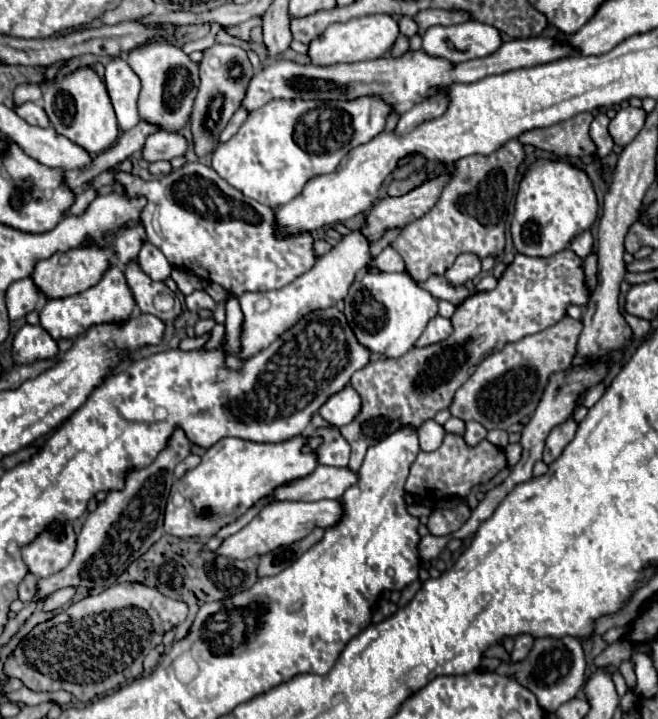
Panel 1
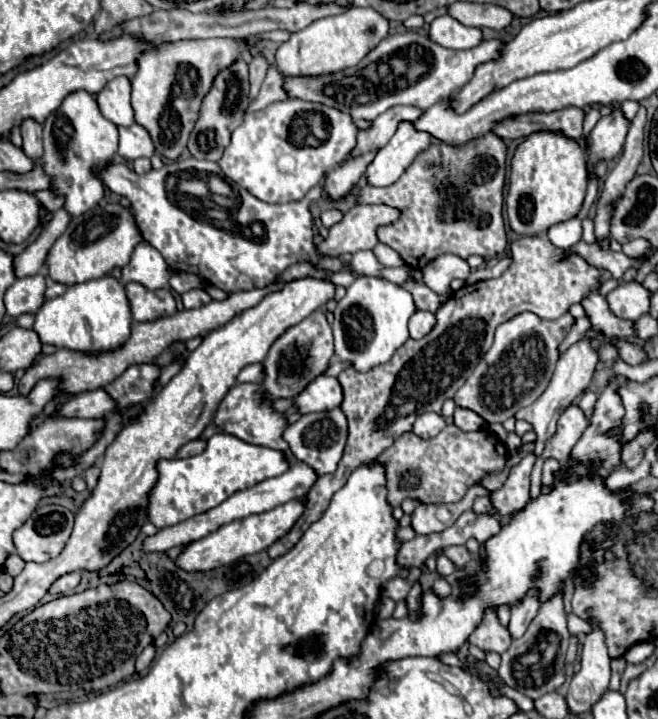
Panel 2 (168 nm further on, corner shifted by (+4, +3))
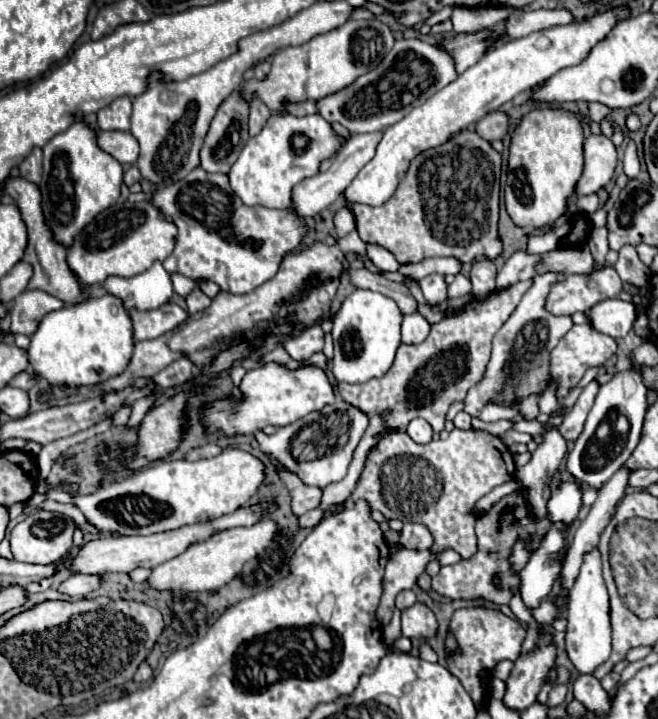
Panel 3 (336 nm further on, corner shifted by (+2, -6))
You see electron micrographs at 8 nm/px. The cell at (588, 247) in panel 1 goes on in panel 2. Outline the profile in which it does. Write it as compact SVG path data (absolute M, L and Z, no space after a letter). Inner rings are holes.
M569 218L565 222L559 222L559 224L553 224L545 236L549 238L549 242L557 248L569 248L573 246L575 242L581 240L581 220L577 218Z

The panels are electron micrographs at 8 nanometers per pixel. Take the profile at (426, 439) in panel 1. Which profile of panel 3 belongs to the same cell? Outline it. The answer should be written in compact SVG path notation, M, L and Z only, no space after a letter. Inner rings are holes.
M413 419L407 427L407 435L415 441L415 443L431 443L433 439L433 429L429 427L429 423L425 419Z

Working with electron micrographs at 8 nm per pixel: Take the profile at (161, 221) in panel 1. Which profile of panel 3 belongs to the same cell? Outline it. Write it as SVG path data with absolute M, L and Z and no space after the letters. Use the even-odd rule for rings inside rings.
M201 167L177 183L153 189L149 201L179 231L173 253L163 261L165 271L181 273L193 281L213 281L221 291L235 295L249 293L273 279L281 267L281 259L297 249L309 233L305 219L297 211L249 207L237 199L227 175L209 175ZM209 185L229 195L229 209L209 197Z

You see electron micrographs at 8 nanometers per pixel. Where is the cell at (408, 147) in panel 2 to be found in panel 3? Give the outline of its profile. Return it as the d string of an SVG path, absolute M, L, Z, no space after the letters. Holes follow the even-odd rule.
M617 5L609 7L607 11L595 13L593 17L581 17L561 27L535 31L527 37L513 39L501 47L495 47L481 61L461 73L453 83L449 83L437 95L427 99L421 107L415 107L407 117L383 131L383 139L377 145L375 157L359 171L353 183L345 189L347 201L383 205L395 193L413 157L417 157L421 151L439 147L459 131L477 123L477 119L485 117L489 111L497 111L503 103L511 101L515 95L531 87L541 85L557 71L583 63L589 51L601 39L605 39L605 35L609 35L609 31L613 31L619 21L627 17L631 17L631 9L627 5Z

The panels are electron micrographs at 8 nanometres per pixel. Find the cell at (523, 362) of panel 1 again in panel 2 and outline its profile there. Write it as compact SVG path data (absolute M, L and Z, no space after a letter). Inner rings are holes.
M581 304L571 306L569 312L557 320L545 320L533 312L523 312L499 324L495 330L493 346L481 358L481 362L477 364L469 380L457 390L453 398L455 404L477 412L489 424L495 424L495 422L501 424L507 418L515 416L519 408L533 404L543 394L543 390L547 388L553 376L555 362L559 358L557 346L563 342L563 338L573 326L571 318L585 316L585 310Z

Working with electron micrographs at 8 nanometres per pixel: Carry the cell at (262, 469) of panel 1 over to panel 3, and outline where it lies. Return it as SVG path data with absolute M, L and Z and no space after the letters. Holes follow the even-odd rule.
M223 449L217 457L211 459L199 459L199 461L161 461L139 475L133 475L129 479L113 481L105 487L101 487L97 493L87 497L73 497L71 501L85 513L87 521L99 527L103 533L119 531L121 535L153 535L161 531L179 529L183 525L193 525L205 519L215 519L227 513L233 513L241 505L245 505L257 489L265 481L265 463L257 457L253 457L247 451L241 449Z

